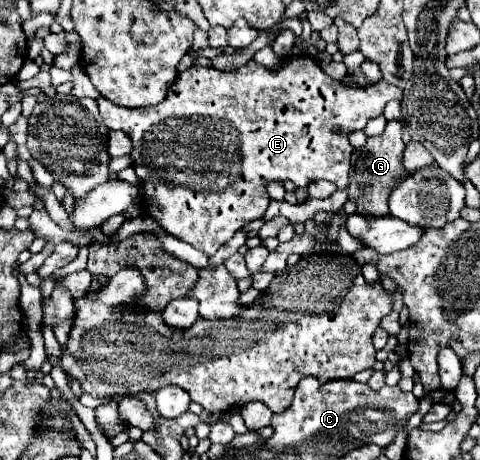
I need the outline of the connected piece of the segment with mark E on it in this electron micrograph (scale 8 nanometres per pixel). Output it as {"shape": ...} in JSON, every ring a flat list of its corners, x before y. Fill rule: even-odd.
{"shape":[[293,56,289,60,283,62,283,66,279,70,269,70,261,64,257,64,255,60,247,62,245,66,237,68,237,70,231,70,231,72,221,72,221,70,215,70,215,68,203,68,203,66,191,66,189,70,181,72,177,76,177,80,173,82,173,86,169,86,167,90,167,98,163,102,159,102,157,106,149,106,149,108,121,108,121,106,115,106,113,102,109,102,107,98,99,96,95,102,97,102,97,108,99,108,99,114,105,122,105,126,109,130,121,130,125,132,131,142,133,142,133,150,131,150,131,168,135,170,137,178,141,180,141,198,147,202,143,204,143,212,155,220,165,232,169,232,171,236,195,246,197,250,213,256,217,252,217,248,221,244,225,244,237,230,241,230,249,220,255,220,255,218,261,218,267,210,267,204,269,204,269,196,265,192,265,184,271,182,271,180,279,180,279,182,285,182,285,180,291,180,295,182,295,186,309,186,311,182,315,180,331,180,337,184,337,188,347,188,349,184,349,168,351,168,351,154,353,154,353,146,349,144,347,140,347,134,351,130,361,130,371,118,383,114,383,108,389,100,401,100,403,98,403,90,393,86,393,84,387,84,385,80,377,82,377,84,369,84,365,88,347,88,343,86,339,80,333,80,329,78,321,66,309,58,309,56],[333,126,339,126,341,132,335,134,333,132]]}

